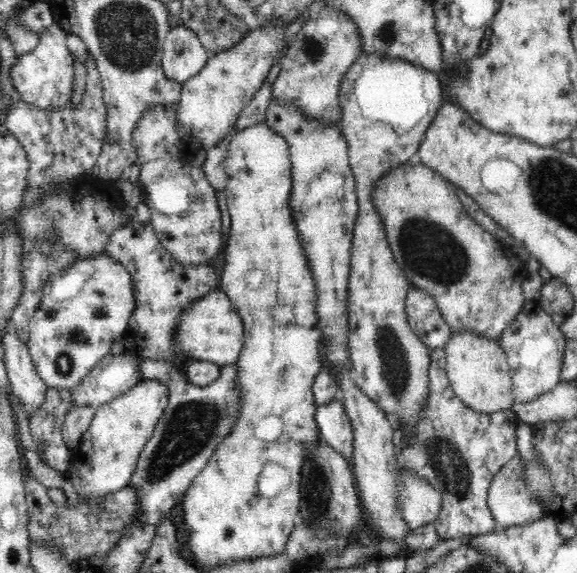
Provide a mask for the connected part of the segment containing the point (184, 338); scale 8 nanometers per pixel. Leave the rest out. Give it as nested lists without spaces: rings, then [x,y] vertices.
[[[221,289],[207,292],[201,299],[196,299],[187,308],[187,313],[181,315],[179,325],[175,329],[175,342],[177,342],[177,352],[187,360],[203,360],[215,363],[219,367],[225,365],[235,365],[239,359],[243,345],[245,345],[245,327],[241,316],[237,314],[229,296]]]

